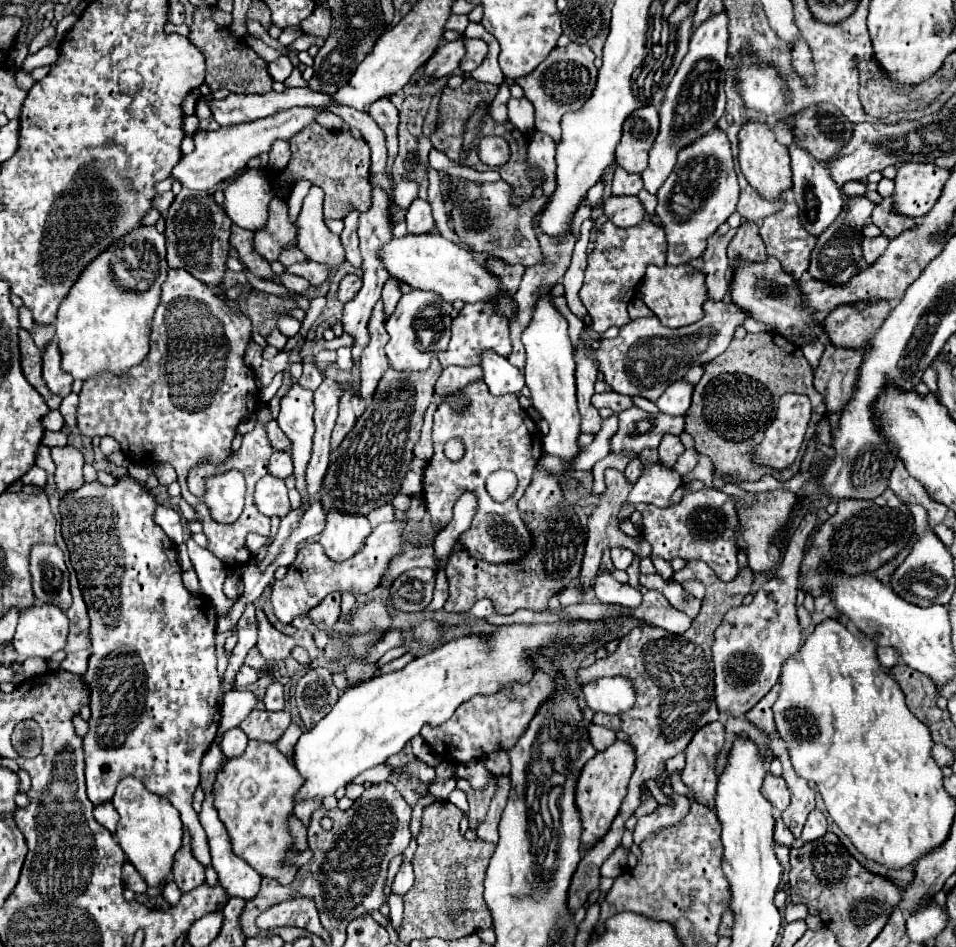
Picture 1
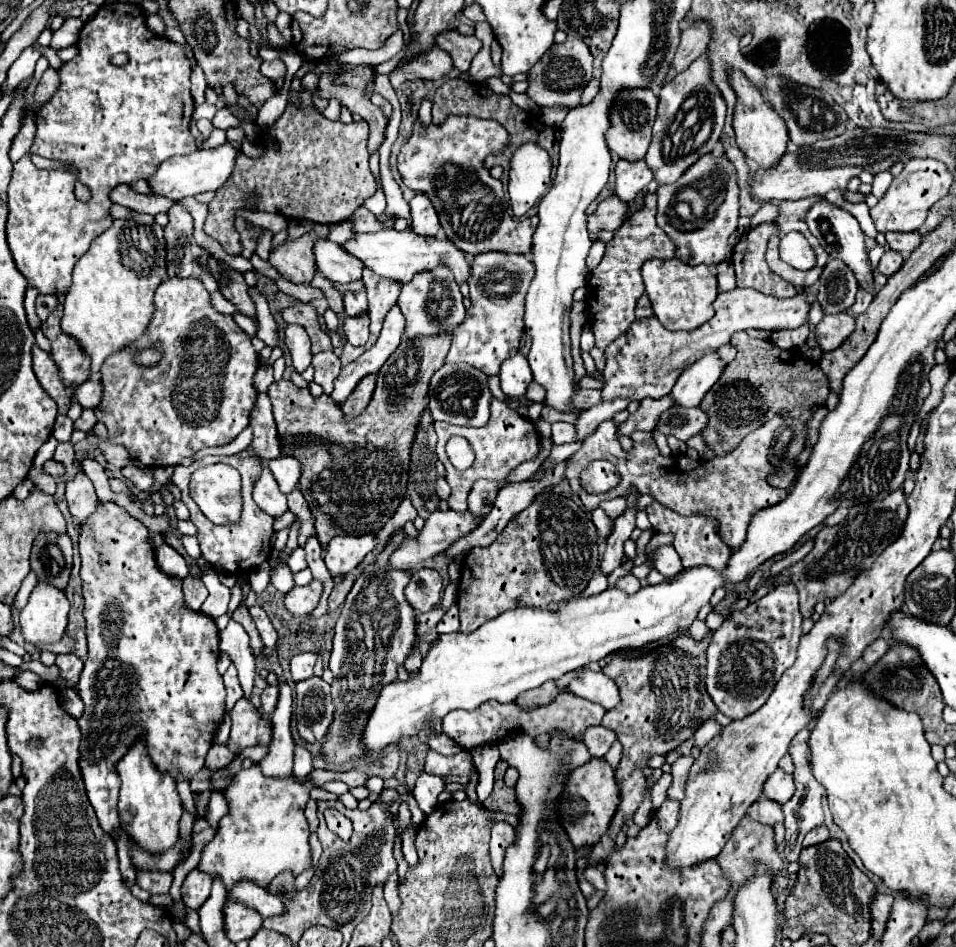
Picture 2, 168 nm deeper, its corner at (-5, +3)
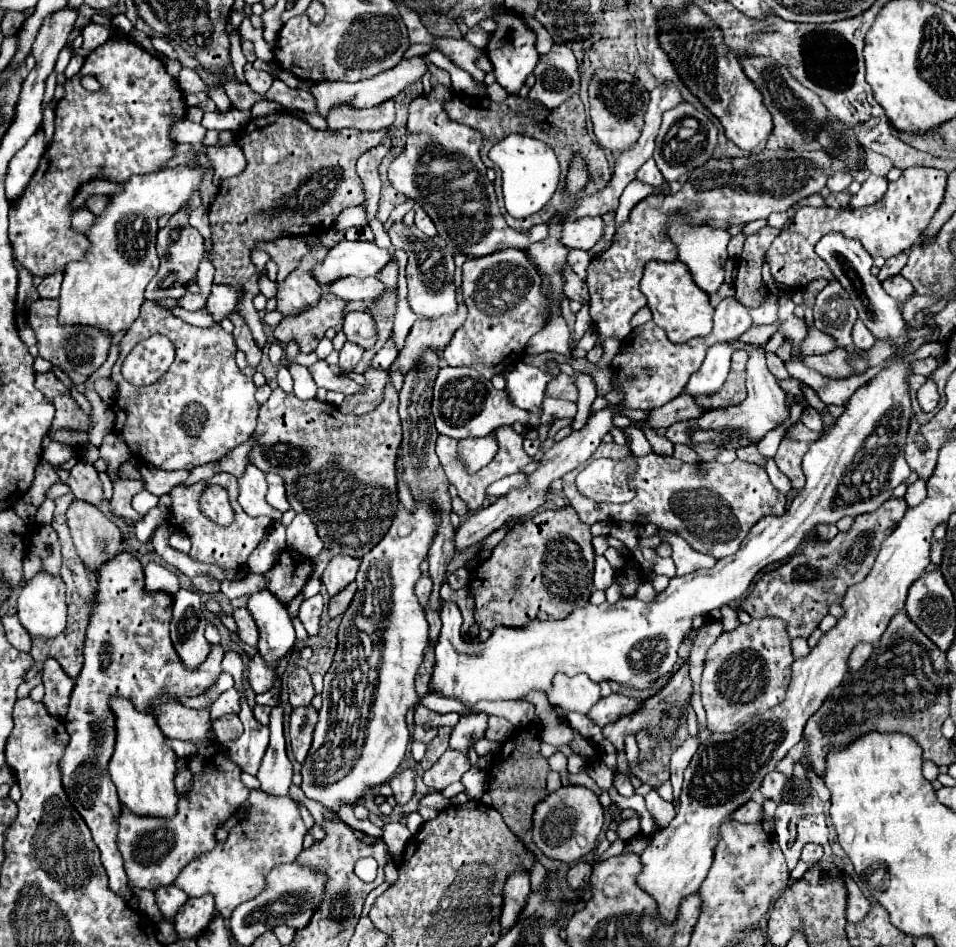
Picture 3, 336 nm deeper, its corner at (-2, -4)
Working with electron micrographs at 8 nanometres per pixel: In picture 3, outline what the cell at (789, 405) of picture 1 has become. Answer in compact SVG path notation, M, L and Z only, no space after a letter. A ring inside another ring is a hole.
M600 443L598 449L592 453L590 459L600 459L600 457L608 457L612 461L626 461L626 459L634 459L636 461L636 471L628 475L628 483L632 485L632 489L636 491L636 497L628 503L604 503L604 505L594 505L590 499L582 497L576 491L574 485L574 477L576 477L576 469L566 473L562 477L562 491L568 497L570 505L574 507L574 511L578 513L580 521L592 525L596 521L610 521L610 523L618 523L618 521L630 521L630 523L654 523L660 525L662 529L672 529L674 533L680 533L696 551L712 555L714 559L722 559L728 557L732 553L736 553L736 549L740 547L742 539L746 537L748 529L764 515L772 515L772 511L784 511L786 509L786 495L776 491L774 485L770 483L766 471L754 463L746 463L736 459L734 463L728 465L720 465L720 463L684 463L676 457L666 457L666 455L658 455L658 453L648 453L644 457L636 457L628 447L622 445L606 445Z

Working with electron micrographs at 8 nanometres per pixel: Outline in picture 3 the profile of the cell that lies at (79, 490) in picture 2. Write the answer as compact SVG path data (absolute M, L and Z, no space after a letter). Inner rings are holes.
M74 499L68 507L66 517L74 547L90 571L96 571L96 565L100 565L100 561L106 561L108 557L112 557L112 553L120 549L120 529L92 503ZM100 539L108 543L106 551L100 551L96 547Z

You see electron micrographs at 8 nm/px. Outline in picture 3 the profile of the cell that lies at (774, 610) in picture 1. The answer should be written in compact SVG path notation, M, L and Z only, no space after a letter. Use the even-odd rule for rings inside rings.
M780 617L752 619L734 631L724 631L706 653L700 695L706 709L708 729L730 733L784 699L792 669L788 623Z

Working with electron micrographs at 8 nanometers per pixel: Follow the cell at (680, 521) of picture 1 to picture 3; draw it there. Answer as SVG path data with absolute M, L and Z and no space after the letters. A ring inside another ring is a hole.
M648 523L646 525L640 525L638 531L640 531L642 537L656 535L662 541L666 541L666 543L672 545L672 561L676 563L676 575L686 575L686 573L692 573L696 569L716 565L716 559L714 557L704 555L704 553L692 549L678 533L672 533L672 531L660 529L658 525L648 525Z

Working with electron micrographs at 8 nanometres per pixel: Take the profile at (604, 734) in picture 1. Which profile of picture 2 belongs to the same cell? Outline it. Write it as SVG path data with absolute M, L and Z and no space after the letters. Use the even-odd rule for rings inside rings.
M591 726L583 734L583 742L593 758L603 758L615 740L617 740L615 732L603 726Z

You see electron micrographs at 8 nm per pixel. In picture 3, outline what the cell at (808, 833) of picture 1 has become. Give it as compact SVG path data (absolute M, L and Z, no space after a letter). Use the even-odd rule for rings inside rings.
M816 843L804 845L800 859L806 861L806 863L816 863L816 861L820 861L820 859L822 859L822 845L816 845Z

